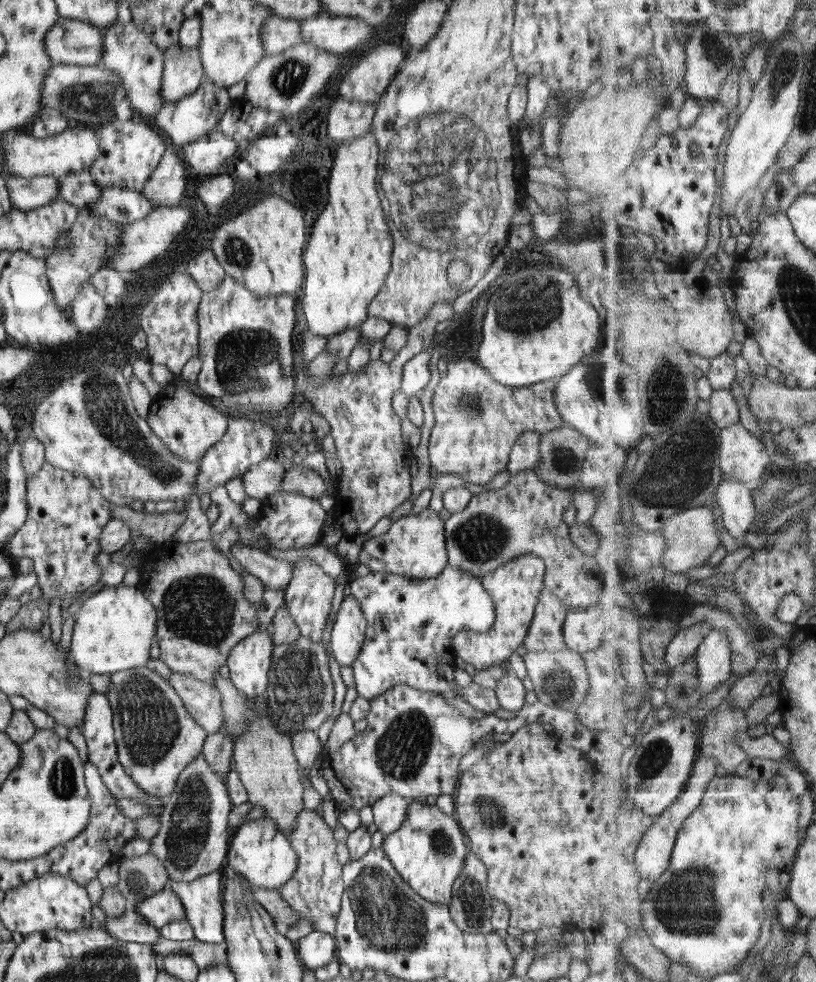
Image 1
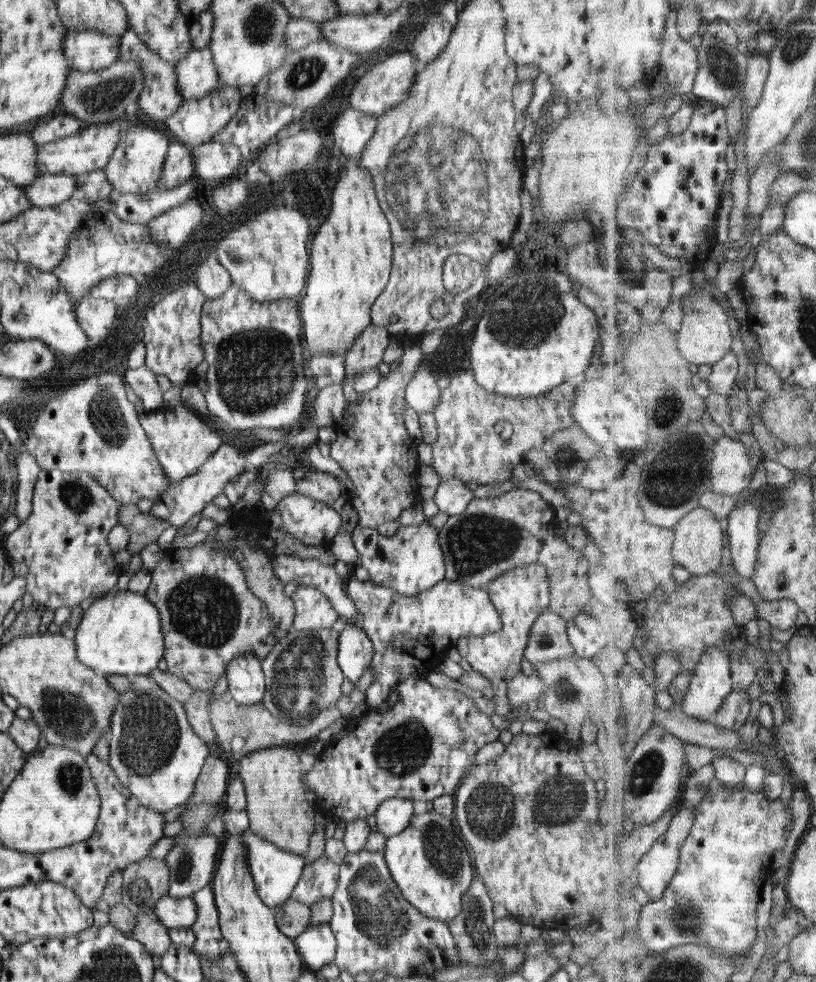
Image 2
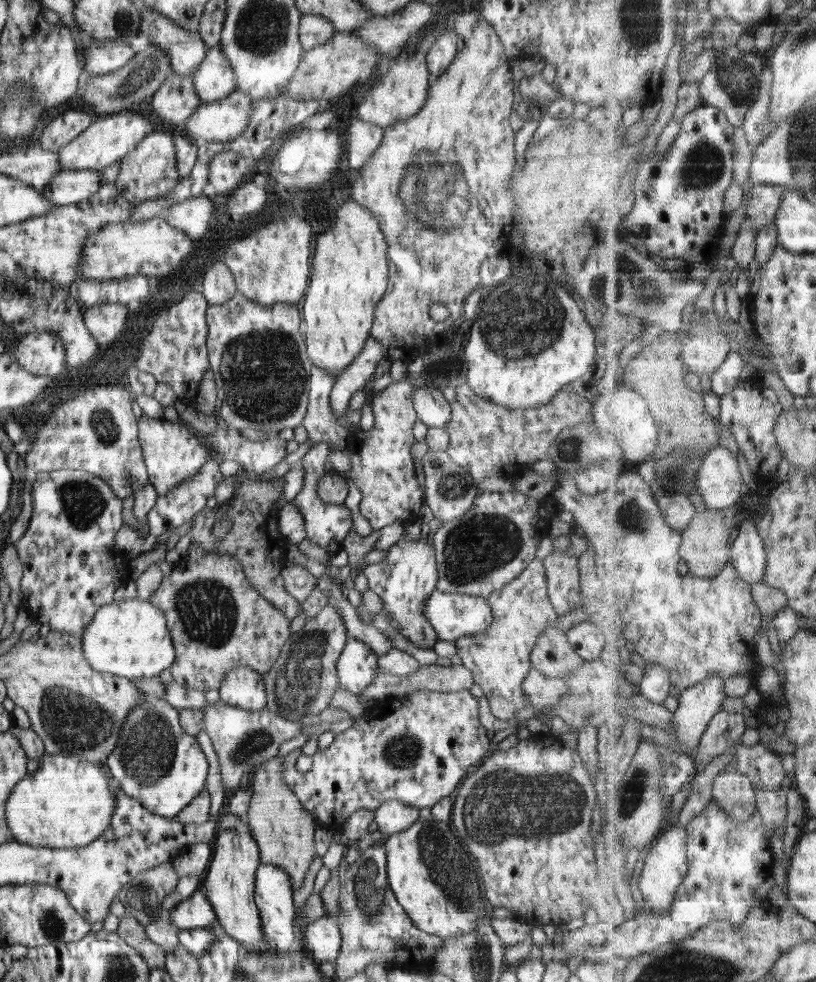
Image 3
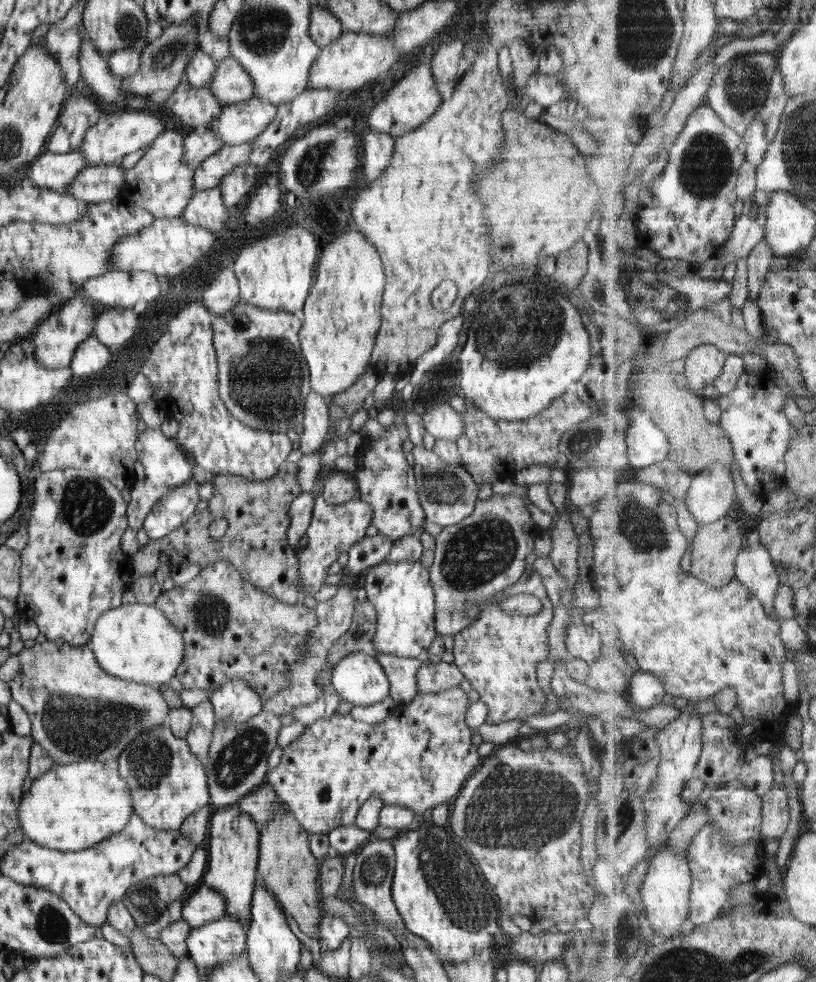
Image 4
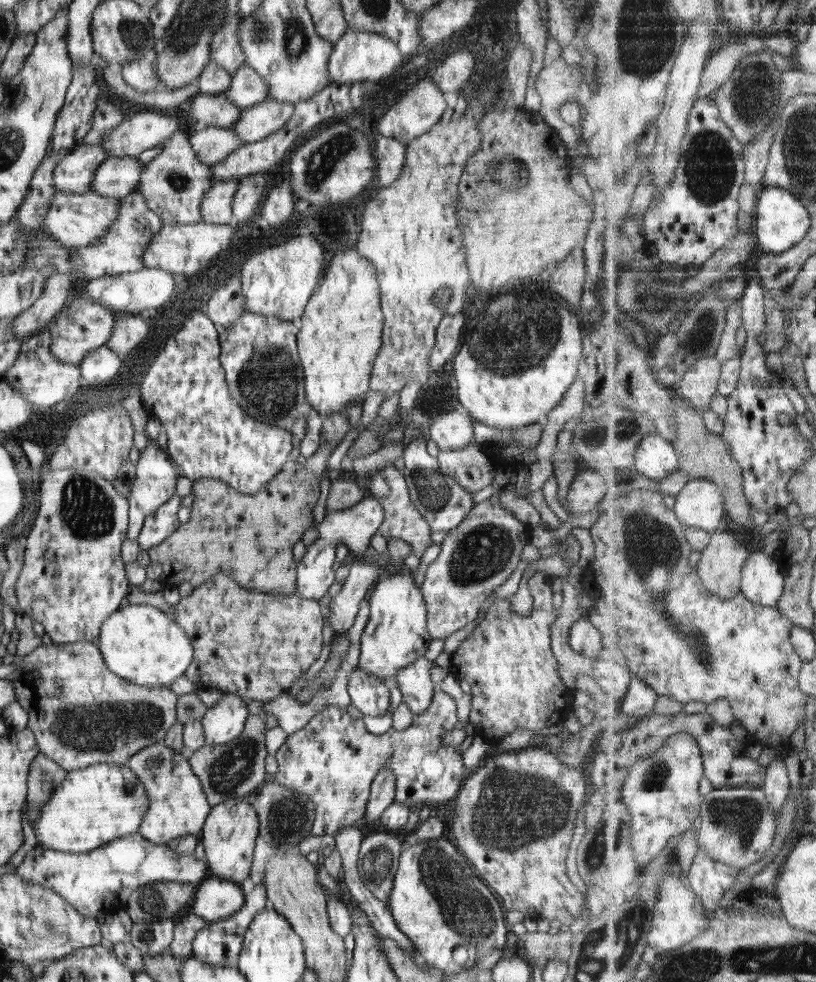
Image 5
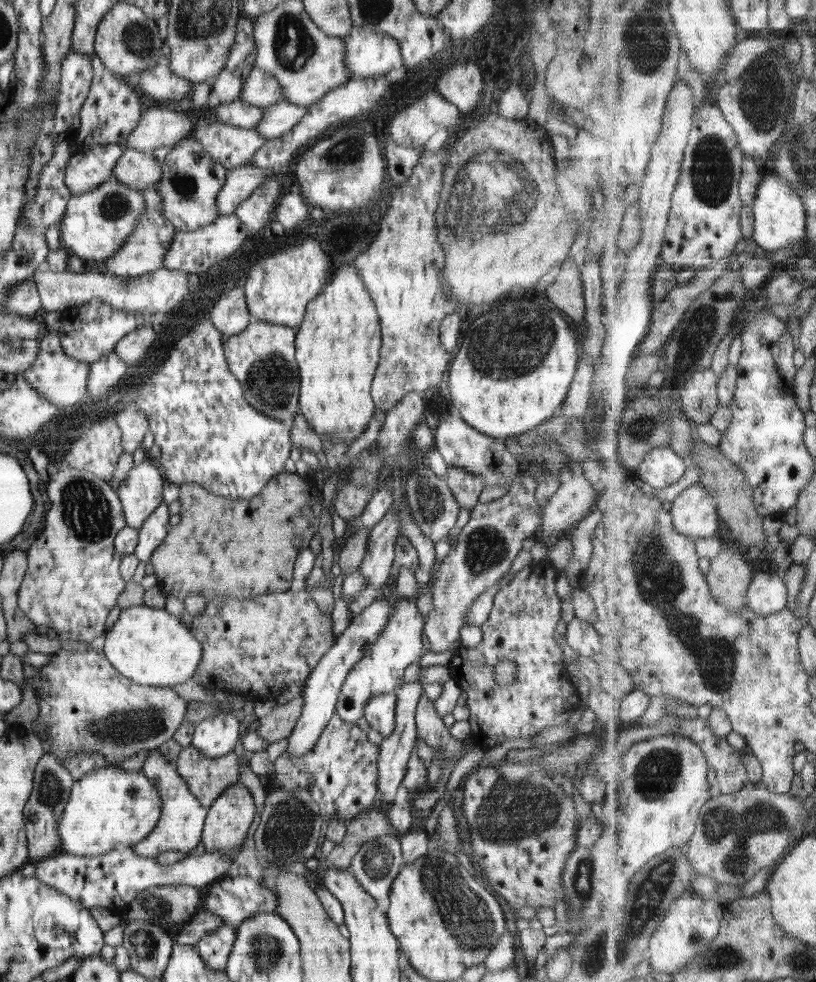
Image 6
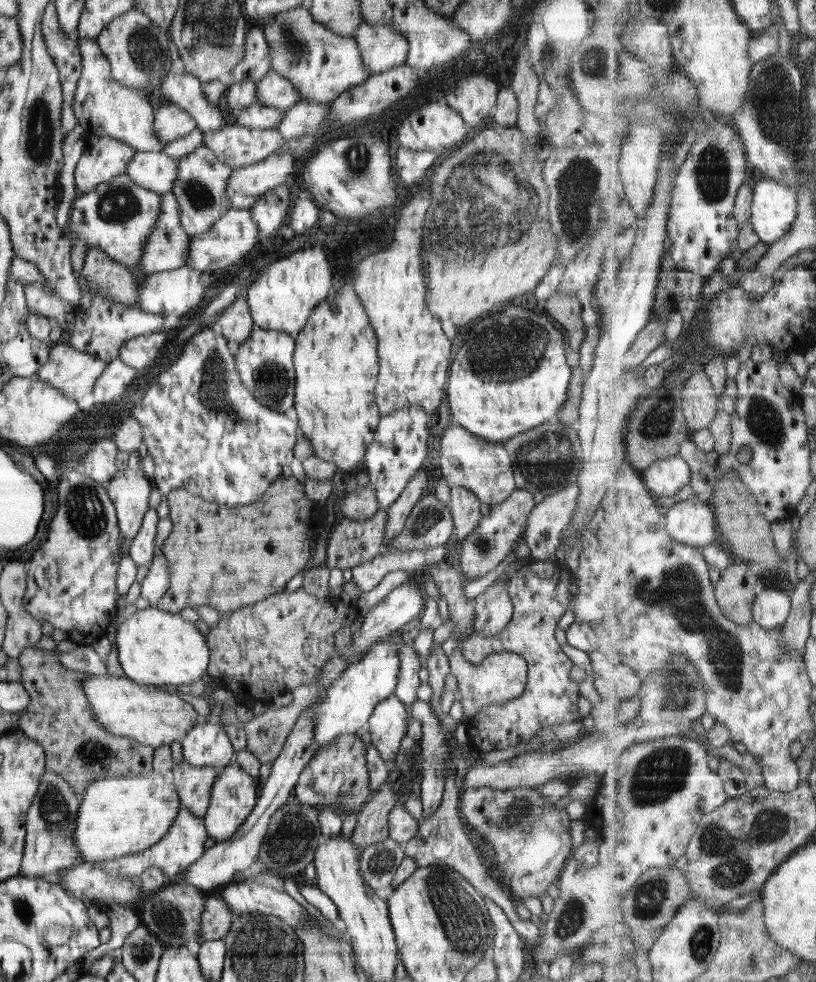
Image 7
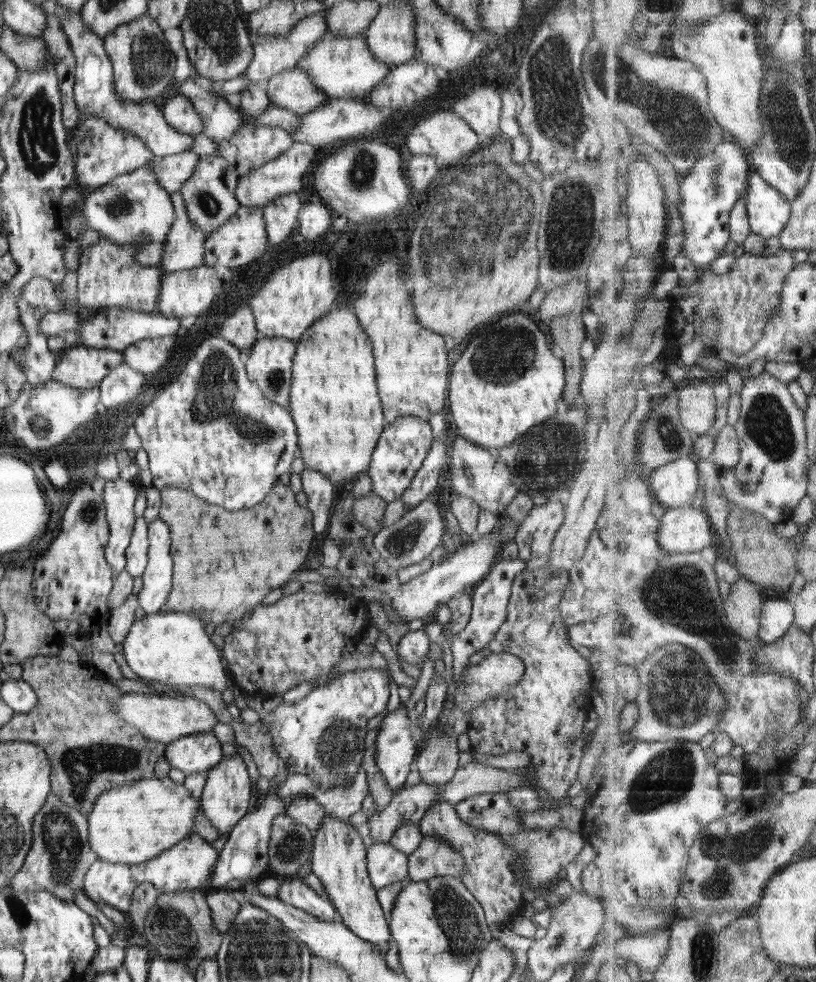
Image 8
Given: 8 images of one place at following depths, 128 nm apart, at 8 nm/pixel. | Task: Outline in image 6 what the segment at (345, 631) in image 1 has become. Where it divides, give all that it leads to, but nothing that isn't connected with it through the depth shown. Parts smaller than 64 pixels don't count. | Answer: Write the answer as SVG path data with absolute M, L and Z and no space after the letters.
M396 693L373 694L366 702L363 717L370 723L370 727L383 737L389 736L395 728Z

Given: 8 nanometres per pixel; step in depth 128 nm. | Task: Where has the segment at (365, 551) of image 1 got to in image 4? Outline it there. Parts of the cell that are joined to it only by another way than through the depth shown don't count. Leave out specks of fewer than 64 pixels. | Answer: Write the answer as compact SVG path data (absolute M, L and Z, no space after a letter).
M420 559L416 561L403 560L399 563L382 562L371 567L362 574L361 585L367 592L367 598L370 599L376 613L378 613L378 622L376 622L376 634L371 641L370 652L375 657L375 652L384 652L389 656L408 657L411 659L421 658L431 641L436 638L435 631L435 608L434 608L434 589L430 583L430 573L426 566L422 565Z

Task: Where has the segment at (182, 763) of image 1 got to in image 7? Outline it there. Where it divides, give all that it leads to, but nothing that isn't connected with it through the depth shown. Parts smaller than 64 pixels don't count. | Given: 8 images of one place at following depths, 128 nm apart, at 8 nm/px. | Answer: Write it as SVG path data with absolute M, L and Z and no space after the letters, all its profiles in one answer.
M182 804L179 806L180 809L178 809L172 825L168 827L168 833L164 834L164 837L162 837L160 841L144 851L122 856L108 862L107 869L110 871L118 871L118 877L139 880L140 874L142 874L146 868L156 866L162 869L166 885L174 884L174 880L179 880L180 875L204 855L206 852L204 844L208 837L208 832L202 817L194 815L188 807L184 807Z

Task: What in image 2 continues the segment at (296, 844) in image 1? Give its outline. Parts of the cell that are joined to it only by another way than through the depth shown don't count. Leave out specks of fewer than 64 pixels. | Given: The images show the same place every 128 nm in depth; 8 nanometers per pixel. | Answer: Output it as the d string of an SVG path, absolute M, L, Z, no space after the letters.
M325 852L314 862L304 865L291 897L311 907L322 898L332 898L338 882L339 864L334 863Z

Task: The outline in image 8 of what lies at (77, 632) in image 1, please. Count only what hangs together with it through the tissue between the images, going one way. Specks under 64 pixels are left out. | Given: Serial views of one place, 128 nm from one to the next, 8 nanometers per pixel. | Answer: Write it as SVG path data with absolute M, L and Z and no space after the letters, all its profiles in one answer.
M162 610L154 614L146 613L140 620L135 620L126 639L121 645L123 655L134 675L155 683L187 689L189 686L202 685L217 691L226 691L229 687L225 669L222 666L220 652L206 633L204 621L192 613L164 613Z

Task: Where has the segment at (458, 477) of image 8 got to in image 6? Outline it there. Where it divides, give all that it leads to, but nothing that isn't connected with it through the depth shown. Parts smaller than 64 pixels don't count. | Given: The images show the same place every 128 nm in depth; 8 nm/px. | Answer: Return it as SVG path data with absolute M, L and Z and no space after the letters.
M452 418L446 422L440 422L434 434L433 448L440 452L448 465L462 467L475 476L482 476L485 486L499 486L509 484L520 473L518 460L514 454L508 452L504 440L495 439L472 428L461 418Z

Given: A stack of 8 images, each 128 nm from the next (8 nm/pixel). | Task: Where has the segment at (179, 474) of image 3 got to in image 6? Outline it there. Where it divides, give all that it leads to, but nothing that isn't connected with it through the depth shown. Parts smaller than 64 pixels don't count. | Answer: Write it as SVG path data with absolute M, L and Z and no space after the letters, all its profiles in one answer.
M147 455L120 484L116 495L122 503L126 526L139 529L148 515L163 503L162 492L167 482L162 474L158 463Z

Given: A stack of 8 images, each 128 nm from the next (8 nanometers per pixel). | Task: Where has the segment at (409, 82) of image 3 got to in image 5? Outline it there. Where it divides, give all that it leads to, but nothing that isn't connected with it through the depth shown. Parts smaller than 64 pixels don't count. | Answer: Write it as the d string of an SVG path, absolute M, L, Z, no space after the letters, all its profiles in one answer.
M431 78L416 82L410 90L398 98L390 110L380 118L378 122L378 132L385 137L392 137L407 145L412 139L420 137L424 133L428 133L432 126L438 124L442 119L442 115L447 108L447 102L443 92L433 83Z

